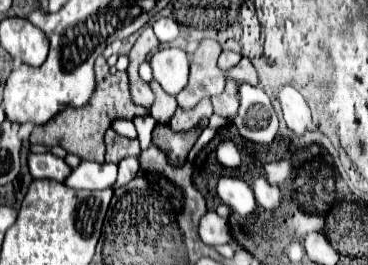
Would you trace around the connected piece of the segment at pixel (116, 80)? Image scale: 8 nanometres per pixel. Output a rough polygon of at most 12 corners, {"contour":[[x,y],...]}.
{"contour":[[95,61],[91,105],[67,107],[33,129],[31,143],[61,145],[83,161],[105,161],[115,119],[149,115],[133,103],[129,77]]}

